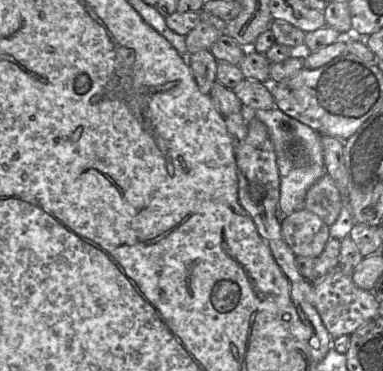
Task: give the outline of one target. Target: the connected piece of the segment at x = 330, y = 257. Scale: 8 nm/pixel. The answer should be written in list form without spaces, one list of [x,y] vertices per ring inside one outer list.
[[[330,237],[324,250],[317,257],[296,256],[299,273],[310,283],[315,283],[330,273],[339,262],[340,240]]]

